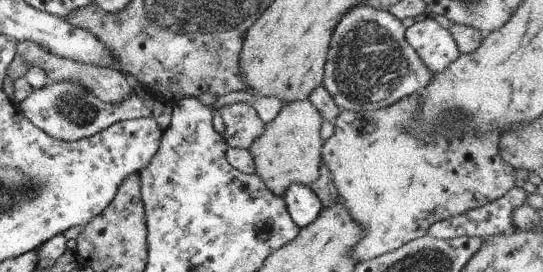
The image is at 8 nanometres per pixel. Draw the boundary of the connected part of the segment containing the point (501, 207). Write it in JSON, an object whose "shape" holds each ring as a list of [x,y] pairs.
{"shape":[[[514,185],[501,199],[432,223],[426,234],[446,240],[459,236],[486,239],[508,233],[514,229],[511,213],[526,203],[525,196],[523,188]]]}

